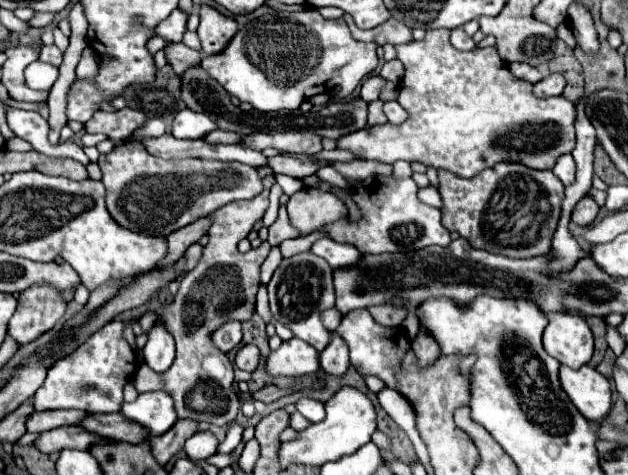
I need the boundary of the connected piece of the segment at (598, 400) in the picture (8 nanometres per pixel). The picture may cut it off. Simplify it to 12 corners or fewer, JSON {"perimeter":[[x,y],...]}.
{"perimeter":[[562,366],[560,382],[588,422],[612,408],[608,378]]}

